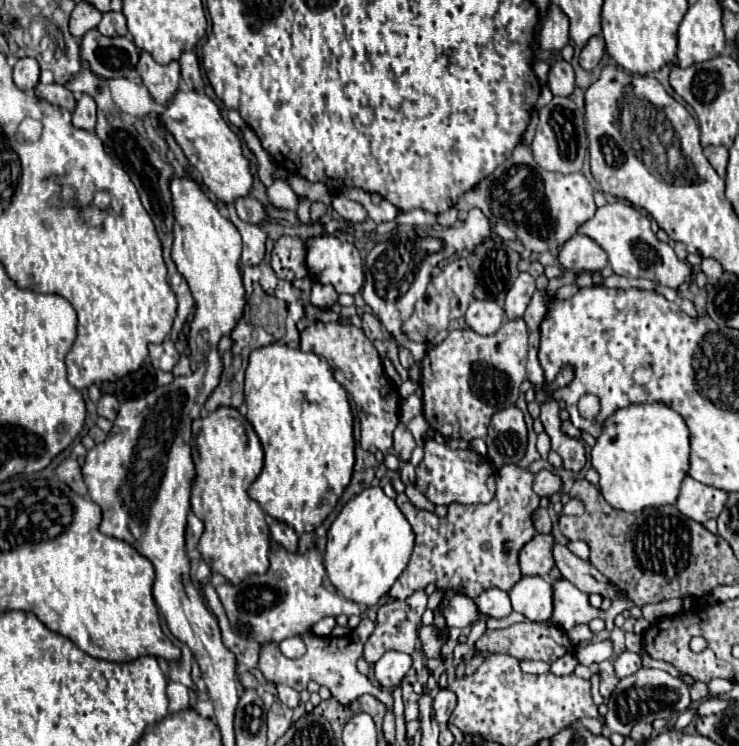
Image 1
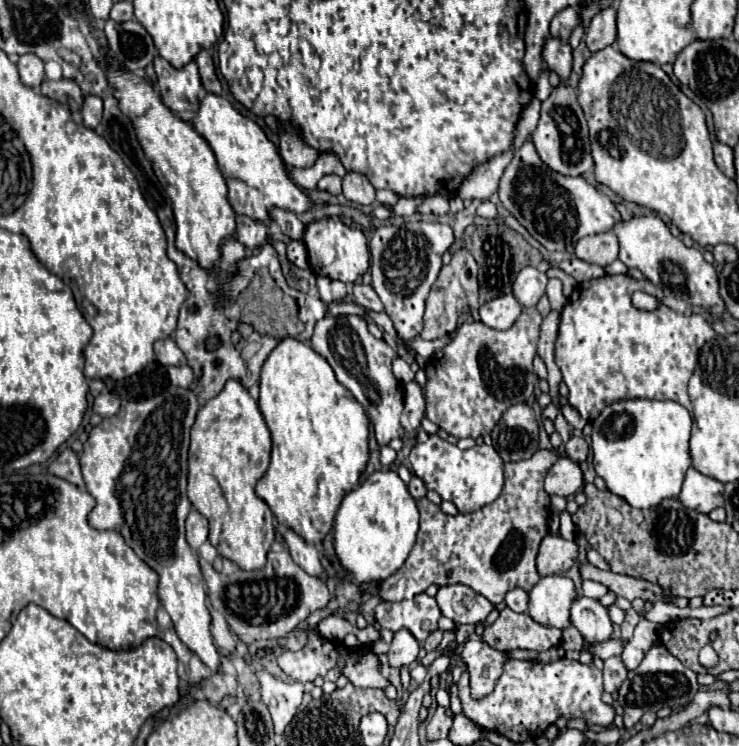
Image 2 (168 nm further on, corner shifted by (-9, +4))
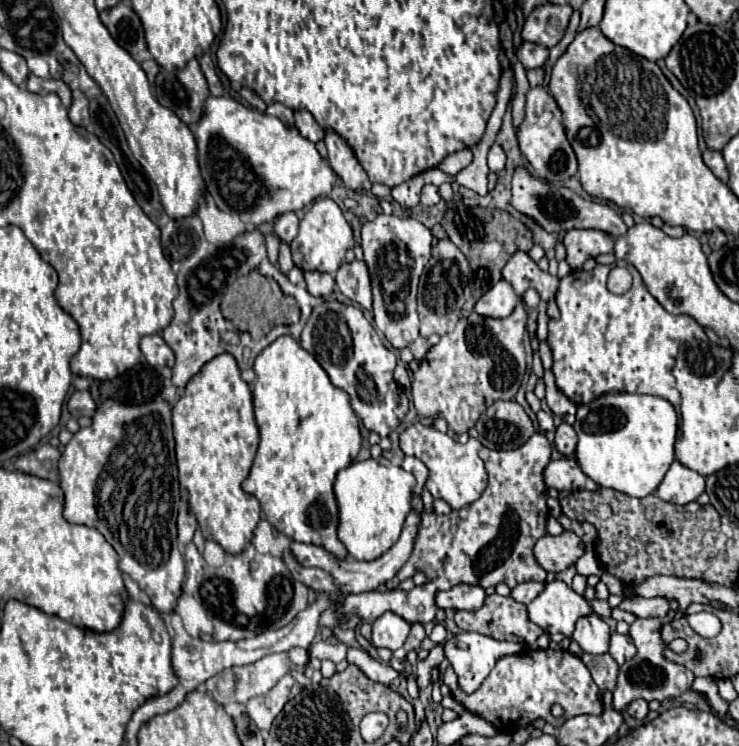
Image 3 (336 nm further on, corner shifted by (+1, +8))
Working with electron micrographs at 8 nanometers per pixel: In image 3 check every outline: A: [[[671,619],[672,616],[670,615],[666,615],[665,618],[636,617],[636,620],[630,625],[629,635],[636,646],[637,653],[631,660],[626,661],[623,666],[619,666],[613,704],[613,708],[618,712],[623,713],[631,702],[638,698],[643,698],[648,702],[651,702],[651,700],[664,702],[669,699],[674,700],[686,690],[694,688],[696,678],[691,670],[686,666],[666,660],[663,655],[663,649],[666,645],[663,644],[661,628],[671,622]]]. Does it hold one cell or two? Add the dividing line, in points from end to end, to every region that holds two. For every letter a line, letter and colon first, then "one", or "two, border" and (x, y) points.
A: one

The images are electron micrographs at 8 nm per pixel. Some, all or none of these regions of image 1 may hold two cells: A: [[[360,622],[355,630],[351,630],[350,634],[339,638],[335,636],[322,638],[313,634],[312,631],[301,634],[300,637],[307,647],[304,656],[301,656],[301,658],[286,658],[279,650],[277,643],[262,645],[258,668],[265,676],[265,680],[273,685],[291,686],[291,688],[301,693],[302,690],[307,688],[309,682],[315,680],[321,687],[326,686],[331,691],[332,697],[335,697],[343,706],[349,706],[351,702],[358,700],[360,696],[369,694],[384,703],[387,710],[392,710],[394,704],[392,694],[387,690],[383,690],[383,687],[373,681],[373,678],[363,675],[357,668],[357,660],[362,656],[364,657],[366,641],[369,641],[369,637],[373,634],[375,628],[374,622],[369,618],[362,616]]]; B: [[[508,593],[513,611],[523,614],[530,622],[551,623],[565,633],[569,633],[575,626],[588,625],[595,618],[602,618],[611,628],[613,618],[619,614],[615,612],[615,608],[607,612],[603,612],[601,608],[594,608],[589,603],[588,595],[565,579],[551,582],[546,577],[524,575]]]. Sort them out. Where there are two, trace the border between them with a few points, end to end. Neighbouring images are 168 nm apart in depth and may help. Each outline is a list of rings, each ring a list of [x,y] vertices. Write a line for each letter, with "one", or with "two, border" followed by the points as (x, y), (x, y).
A: one
B: two, border (552, 582), (553, 608), (550, 622)

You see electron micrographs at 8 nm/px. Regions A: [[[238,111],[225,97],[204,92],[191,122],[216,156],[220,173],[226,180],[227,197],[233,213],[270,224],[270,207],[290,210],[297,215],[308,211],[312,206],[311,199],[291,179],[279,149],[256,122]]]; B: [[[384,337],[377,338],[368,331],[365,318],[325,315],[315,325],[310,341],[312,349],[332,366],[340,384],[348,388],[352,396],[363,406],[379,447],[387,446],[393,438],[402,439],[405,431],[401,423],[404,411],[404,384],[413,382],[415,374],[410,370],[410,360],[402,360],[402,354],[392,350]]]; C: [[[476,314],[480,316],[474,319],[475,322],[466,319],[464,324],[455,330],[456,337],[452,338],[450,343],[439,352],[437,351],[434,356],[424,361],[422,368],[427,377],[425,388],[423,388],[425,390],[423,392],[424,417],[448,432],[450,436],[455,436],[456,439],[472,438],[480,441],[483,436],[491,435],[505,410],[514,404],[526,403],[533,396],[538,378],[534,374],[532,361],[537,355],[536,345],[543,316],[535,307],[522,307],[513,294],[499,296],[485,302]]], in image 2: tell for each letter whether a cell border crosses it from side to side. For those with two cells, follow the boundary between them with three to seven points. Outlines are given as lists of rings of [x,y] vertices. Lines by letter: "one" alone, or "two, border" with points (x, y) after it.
A: one
B: two, border (398, 352), (391, 363), (391, 367), (392, 373), (403, 384)
C: two, border (523, 307), (512, 325), (506, 329), (494, 329), (481, 320), (476, 319)

